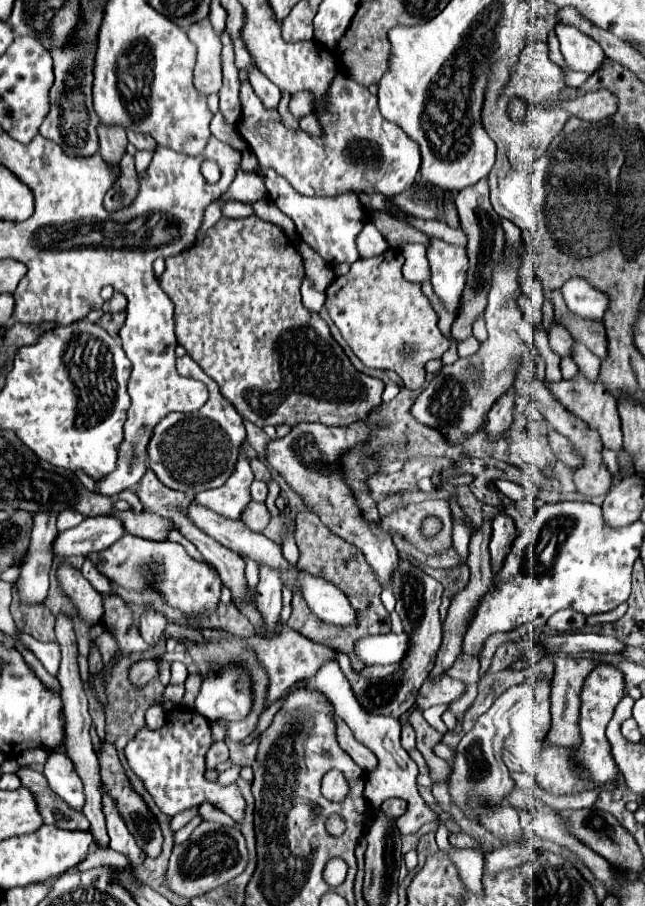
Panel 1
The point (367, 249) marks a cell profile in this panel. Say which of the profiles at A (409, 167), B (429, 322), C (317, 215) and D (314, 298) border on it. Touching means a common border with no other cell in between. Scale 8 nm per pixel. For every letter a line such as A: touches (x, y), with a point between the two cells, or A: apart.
A: apart
B: touches (374, 256)
C: touches (357, 237)
D: apart

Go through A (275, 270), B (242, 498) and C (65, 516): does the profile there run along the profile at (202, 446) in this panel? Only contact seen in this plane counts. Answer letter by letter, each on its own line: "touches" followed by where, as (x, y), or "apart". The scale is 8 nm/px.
A: touches (217, 384)
B: touches (226, 478)
C: apart

